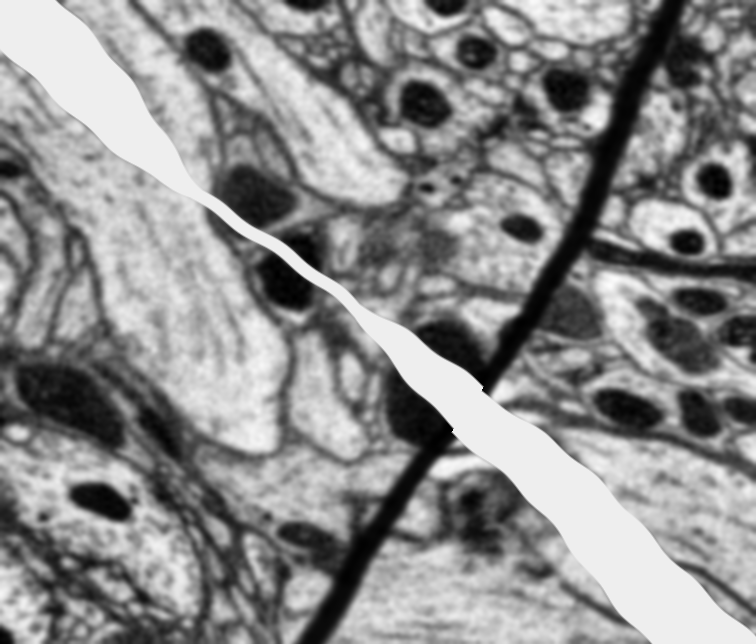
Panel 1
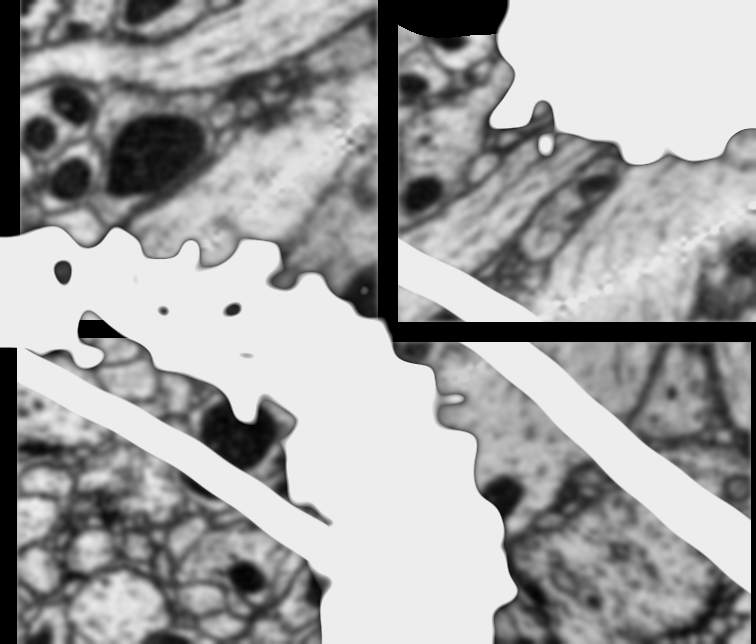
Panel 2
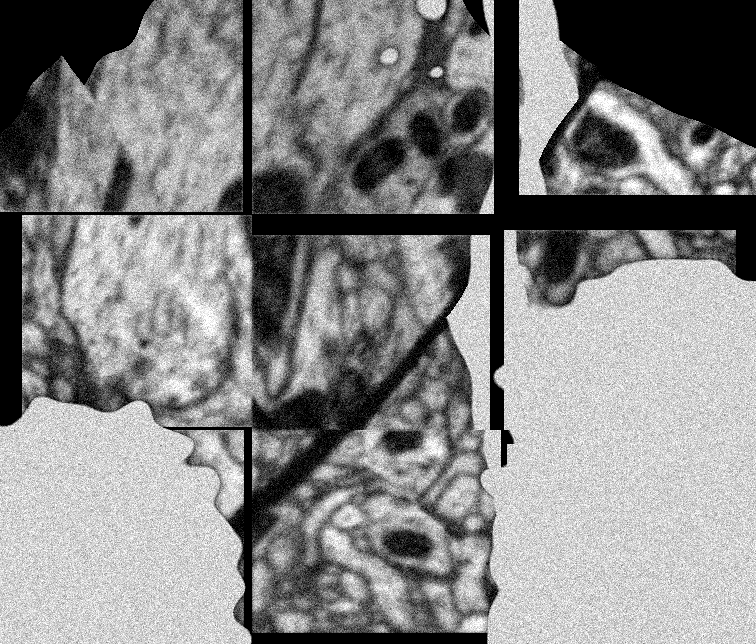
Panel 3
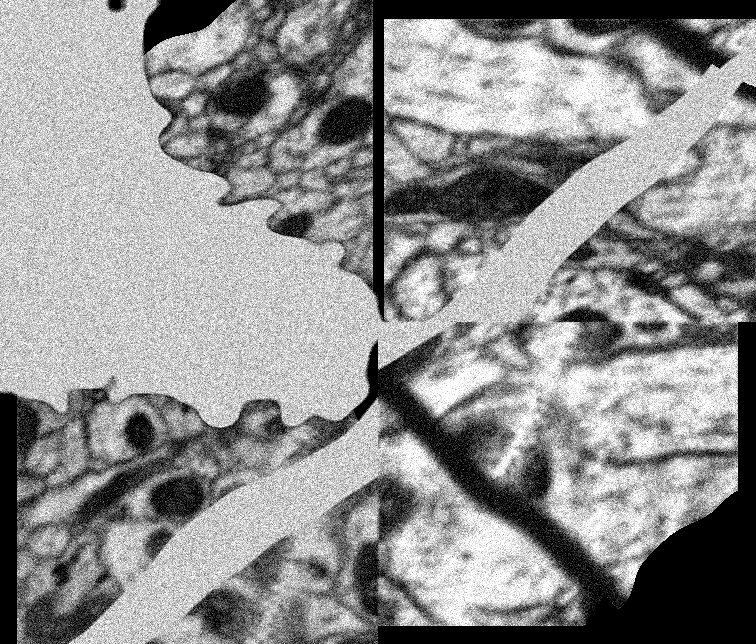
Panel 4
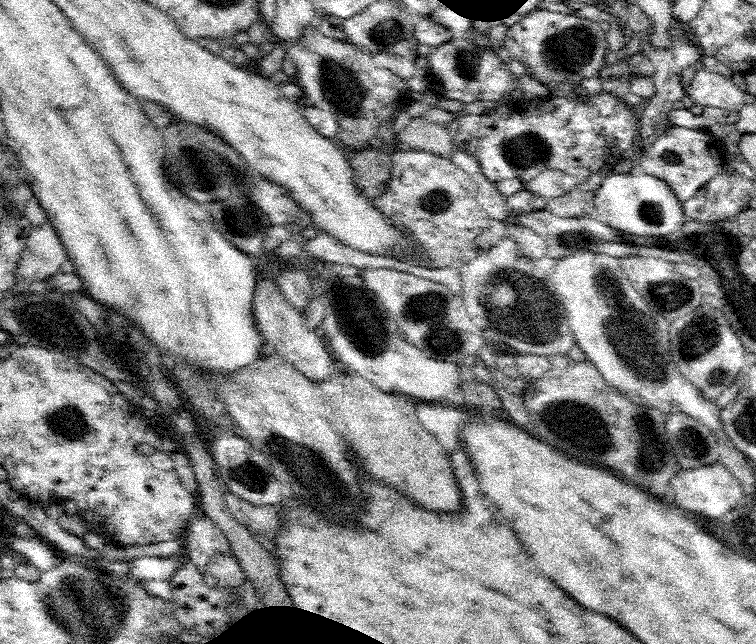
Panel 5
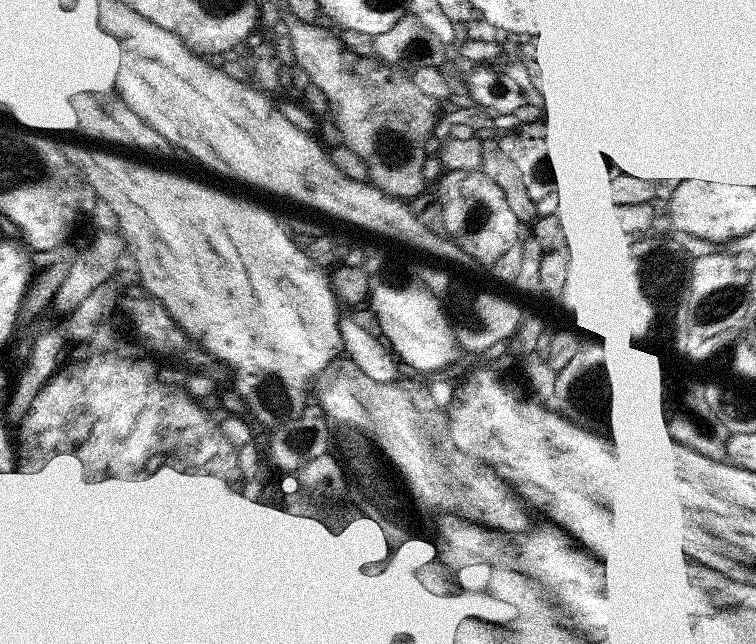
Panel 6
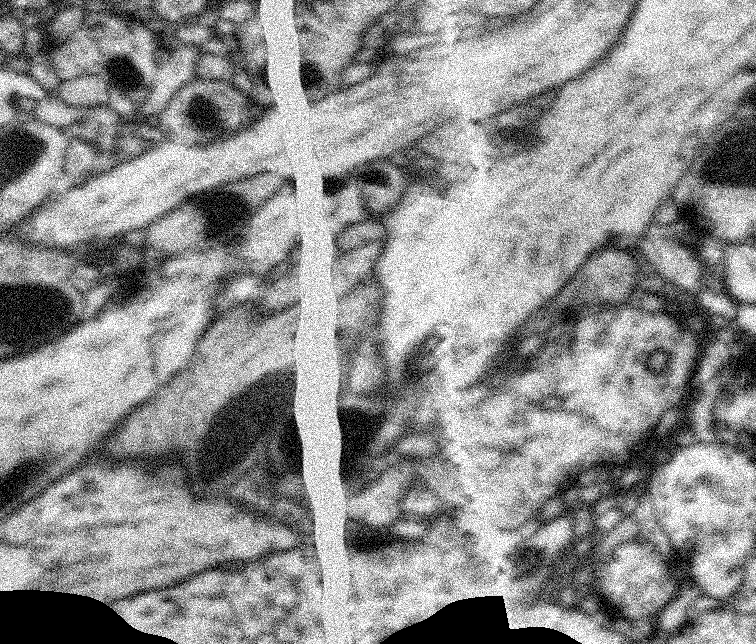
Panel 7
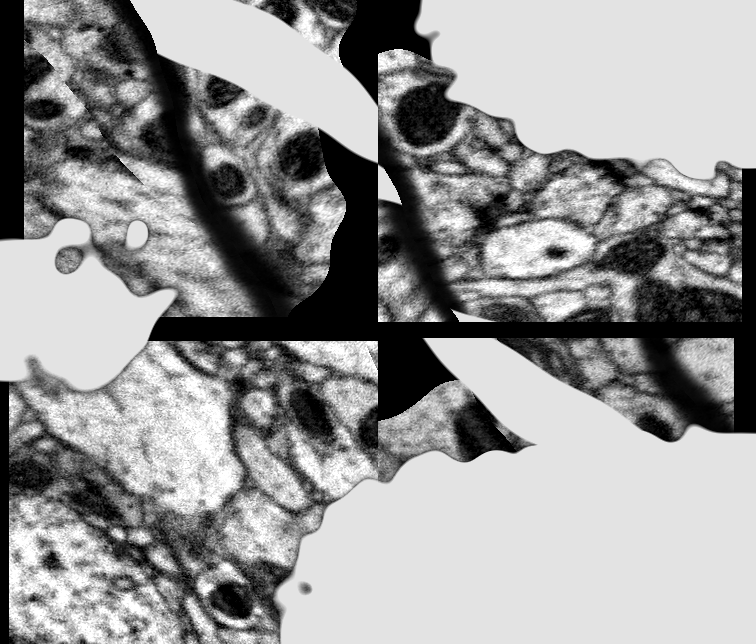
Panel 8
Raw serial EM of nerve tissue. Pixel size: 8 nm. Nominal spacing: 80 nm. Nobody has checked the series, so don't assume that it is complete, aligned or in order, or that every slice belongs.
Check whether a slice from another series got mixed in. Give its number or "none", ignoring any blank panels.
none

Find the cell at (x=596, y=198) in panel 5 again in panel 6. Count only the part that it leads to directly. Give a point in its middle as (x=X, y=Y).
(x=719, y=205)

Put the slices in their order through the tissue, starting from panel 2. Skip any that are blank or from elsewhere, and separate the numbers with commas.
2, 7, 6, 8, 5, 1, 4, 3

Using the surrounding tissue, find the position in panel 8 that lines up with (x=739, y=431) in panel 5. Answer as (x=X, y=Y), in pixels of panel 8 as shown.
(x=276, y=164)

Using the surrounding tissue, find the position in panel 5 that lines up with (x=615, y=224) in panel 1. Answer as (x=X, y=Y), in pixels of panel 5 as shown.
(x=582, y=209)

